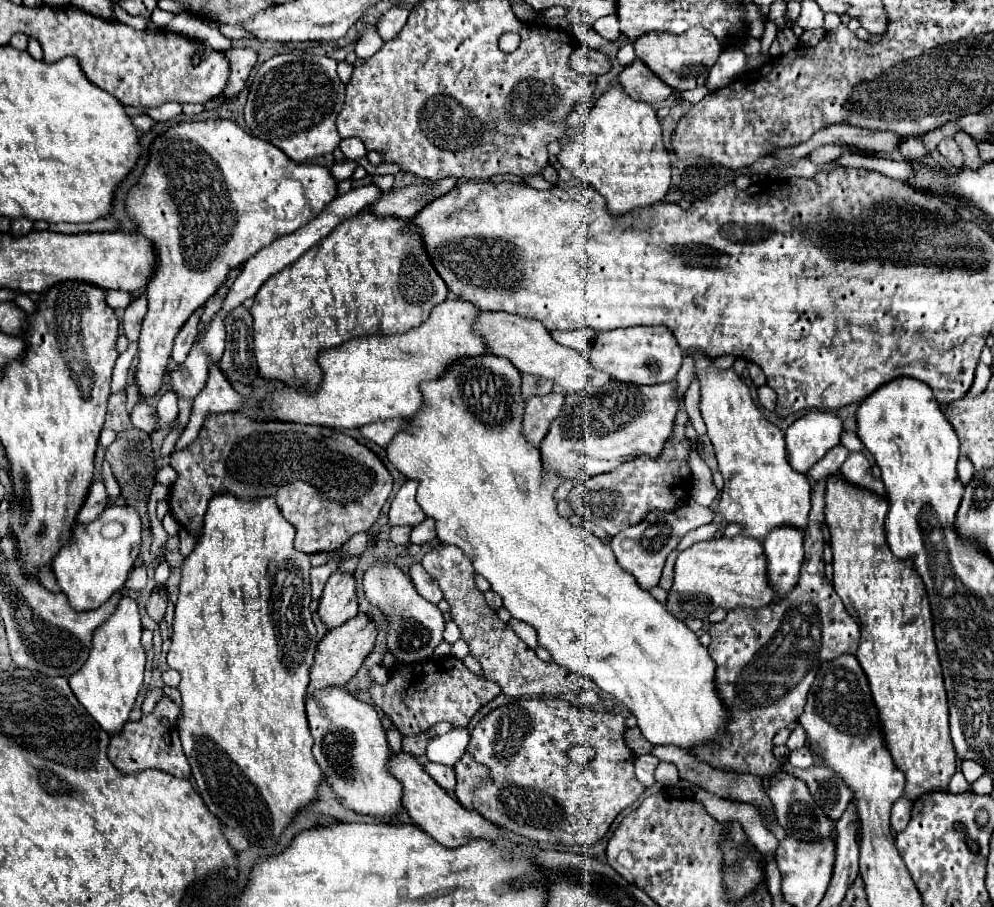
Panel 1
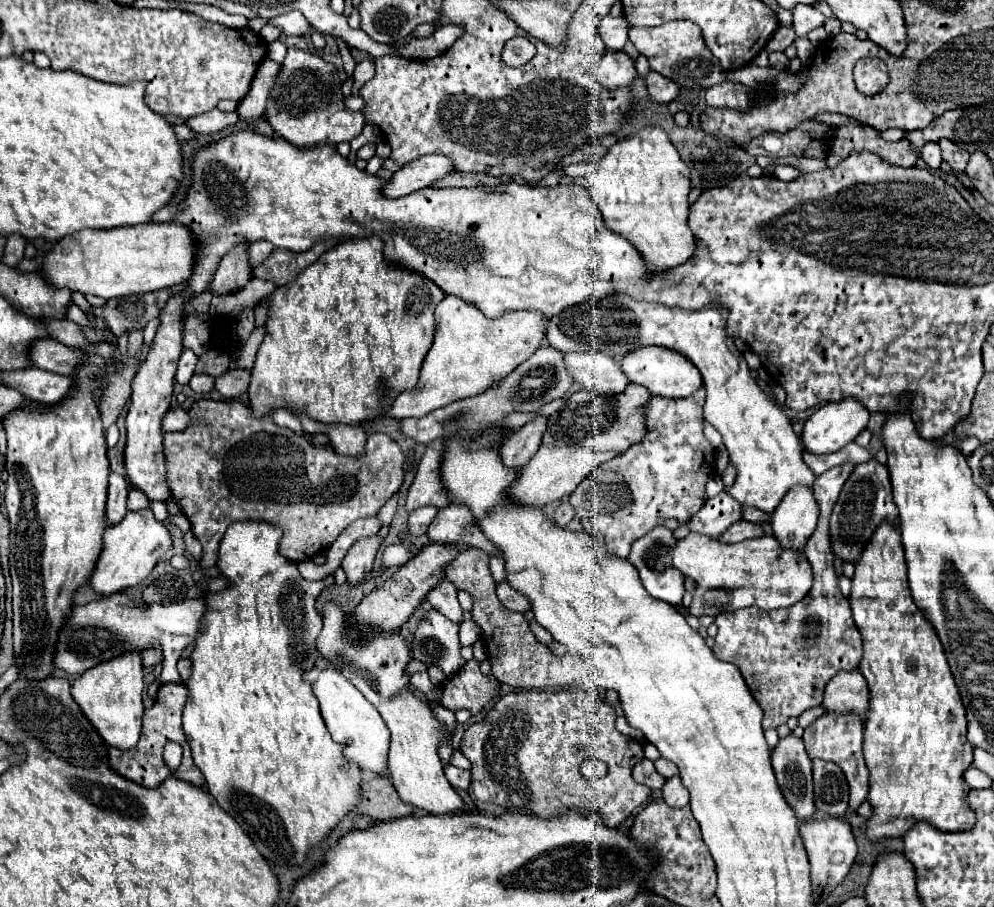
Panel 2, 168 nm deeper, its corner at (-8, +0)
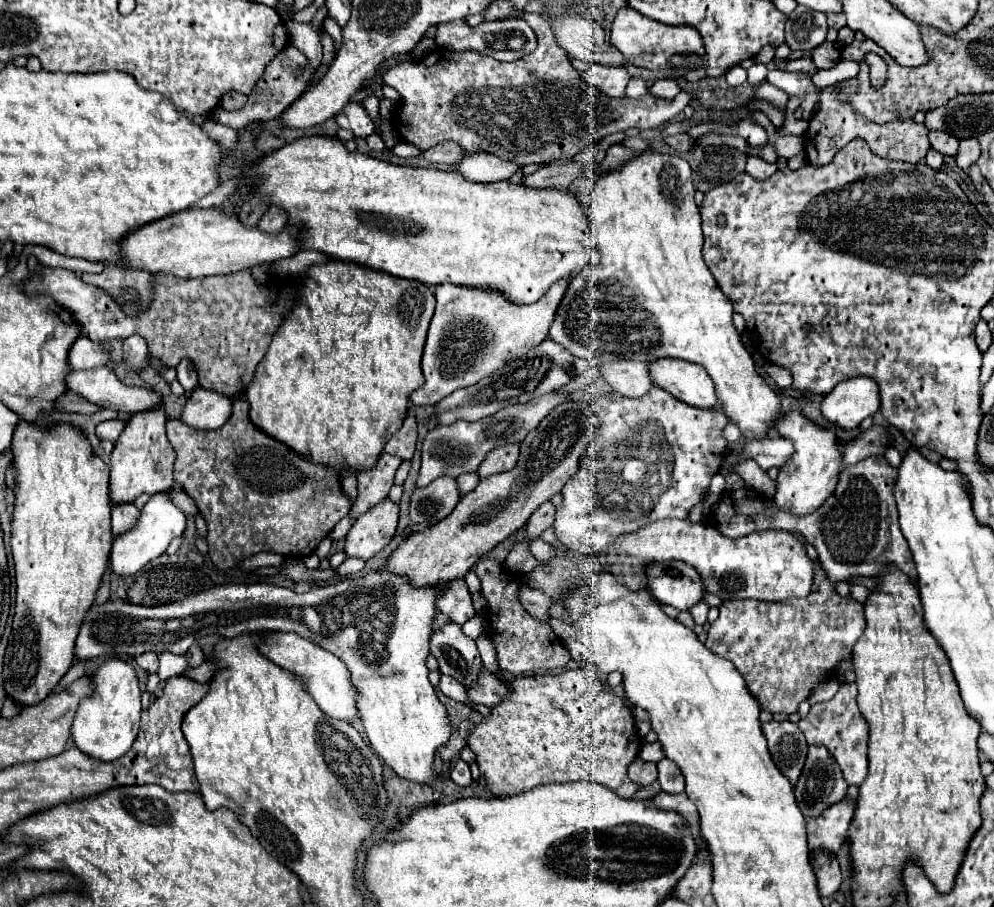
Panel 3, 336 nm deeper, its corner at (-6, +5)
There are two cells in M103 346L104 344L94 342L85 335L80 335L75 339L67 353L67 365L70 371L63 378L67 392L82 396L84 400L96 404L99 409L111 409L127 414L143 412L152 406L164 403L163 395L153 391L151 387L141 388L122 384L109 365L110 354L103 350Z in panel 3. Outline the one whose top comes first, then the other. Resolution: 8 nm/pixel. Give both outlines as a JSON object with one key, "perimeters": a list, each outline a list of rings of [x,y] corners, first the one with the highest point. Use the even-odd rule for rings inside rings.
{"perimeters":[[[[85,335],[78,336],[67,353],[67,365],[70,371],[109,365],[110,354],[103,350],[103,346],[104,344],[94,342]]],[[[105,365],[93,369],[69,371],[63,378],[64,387],[67,392],[72,392],[82,396],[84,400],[96,404],[99,409],[111,409],[116,412],[126,412],[127,414],[136,414],[149,410],[150,407],[162,405],[164,403],[163,395],[153,391],[151,387],[125,386],[119,381],[111,365]]]]}

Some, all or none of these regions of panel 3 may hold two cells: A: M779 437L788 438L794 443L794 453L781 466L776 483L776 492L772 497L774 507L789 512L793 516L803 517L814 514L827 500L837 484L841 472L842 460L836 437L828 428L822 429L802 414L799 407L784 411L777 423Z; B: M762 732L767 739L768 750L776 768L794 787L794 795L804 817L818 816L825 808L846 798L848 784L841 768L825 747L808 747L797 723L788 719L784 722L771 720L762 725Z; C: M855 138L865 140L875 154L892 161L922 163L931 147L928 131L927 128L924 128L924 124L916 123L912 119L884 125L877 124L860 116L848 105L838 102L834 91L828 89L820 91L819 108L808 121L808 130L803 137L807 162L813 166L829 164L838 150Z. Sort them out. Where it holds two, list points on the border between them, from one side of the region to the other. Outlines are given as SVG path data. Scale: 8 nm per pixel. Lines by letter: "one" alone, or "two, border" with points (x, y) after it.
A: one
B: two, border (808, 747), (806, 758), (795, 786)
C: one

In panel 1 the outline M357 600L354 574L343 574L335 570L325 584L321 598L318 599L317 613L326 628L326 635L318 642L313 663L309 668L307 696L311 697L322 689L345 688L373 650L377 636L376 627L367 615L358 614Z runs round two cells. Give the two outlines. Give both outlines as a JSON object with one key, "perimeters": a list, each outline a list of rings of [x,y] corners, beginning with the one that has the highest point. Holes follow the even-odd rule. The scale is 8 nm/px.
{"perimeters":[[[[335,570],[318,599],[317,613],[326,632],[345,625],[346,621],[358,614],[357,600],[354,574],[343,574]]],[[[360,613],[353,616],[350,621],[346,621],[345,625],[326,632],[323,639],[318,642],[313,663],[309,668],[310,681],[307,687],[307,696],[311,697],[322,689],[330,689],[332,687],[345,688],[348,681],[361,668],[364,659],[373,650],[376,636],[374,624],[370,622],[367,615]]]]}

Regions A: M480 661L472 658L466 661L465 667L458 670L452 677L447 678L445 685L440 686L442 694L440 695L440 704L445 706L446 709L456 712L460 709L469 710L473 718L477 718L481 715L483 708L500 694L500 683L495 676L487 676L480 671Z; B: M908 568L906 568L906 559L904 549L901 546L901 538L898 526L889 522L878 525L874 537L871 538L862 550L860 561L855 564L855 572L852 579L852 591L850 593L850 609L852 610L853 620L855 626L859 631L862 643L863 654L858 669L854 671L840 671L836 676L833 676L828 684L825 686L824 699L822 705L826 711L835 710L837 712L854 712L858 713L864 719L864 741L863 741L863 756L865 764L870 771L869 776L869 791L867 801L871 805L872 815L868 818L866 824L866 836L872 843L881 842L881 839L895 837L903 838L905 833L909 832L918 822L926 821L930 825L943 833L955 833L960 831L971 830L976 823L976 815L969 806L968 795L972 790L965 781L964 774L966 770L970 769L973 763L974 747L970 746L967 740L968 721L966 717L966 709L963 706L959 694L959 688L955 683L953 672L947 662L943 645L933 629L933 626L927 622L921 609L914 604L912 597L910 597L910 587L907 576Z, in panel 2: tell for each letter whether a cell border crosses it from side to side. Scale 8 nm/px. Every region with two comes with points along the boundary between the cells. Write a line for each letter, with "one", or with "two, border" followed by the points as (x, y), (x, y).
A: one
B: two, border (858, 667), (868, 691), (868, 711), (864, 720)

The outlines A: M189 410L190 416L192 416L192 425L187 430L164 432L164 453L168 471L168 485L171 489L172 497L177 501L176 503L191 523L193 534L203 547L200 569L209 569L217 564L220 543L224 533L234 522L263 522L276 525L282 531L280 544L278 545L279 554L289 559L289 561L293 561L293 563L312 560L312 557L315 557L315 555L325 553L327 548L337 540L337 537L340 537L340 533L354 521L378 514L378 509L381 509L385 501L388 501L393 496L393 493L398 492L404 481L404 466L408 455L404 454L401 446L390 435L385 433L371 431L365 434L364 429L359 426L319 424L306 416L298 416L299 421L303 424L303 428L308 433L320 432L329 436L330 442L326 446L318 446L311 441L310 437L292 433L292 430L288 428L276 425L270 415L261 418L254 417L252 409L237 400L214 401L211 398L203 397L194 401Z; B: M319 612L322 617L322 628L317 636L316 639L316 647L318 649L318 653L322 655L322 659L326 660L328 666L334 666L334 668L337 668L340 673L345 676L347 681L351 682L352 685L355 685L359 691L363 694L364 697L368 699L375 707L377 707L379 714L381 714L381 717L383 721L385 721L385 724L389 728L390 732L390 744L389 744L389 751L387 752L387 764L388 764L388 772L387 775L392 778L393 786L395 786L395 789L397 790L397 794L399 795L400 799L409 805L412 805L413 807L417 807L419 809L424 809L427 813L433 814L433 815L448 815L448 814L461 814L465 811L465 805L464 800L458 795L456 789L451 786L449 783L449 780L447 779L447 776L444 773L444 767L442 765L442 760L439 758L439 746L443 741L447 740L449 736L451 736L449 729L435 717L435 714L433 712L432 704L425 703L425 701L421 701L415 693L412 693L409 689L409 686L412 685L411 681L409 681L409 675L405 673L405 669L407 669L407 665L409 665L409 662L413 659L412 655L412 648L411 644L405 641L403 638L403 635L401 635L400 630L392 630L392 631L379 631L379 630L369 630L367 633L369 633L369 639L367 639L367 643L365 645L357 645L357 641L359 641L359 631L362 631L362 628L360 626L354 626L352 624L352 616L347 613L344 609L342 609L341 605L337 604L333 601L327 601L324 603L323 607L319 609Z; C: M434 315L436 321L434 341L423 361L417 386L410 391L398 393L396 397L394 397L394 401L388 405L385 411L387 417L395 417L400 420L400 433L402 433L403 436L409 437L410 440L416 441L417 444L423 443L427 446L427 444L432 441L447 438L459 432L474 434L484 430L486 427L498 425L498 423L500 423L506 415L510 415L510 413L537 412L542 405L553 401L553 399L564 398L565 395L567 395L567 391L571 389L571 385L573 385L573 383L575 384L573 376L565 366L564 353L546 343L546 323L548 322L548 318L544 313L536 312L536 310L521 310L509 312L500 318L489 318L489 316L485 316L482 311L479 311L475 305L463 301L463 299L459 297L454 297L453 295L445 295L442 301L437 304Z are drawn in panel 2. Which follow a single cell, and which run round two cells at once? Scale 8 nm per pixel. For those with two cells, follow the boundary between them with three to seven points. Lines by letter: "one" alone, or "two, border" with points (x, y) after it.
A: two, border (366, 434), (365, 448), (356, 457), (342, 455), (328, 443)
B: one
C: two, border (545, 343), (489, 388), (453, 400), (422, 416), (400, 420)

